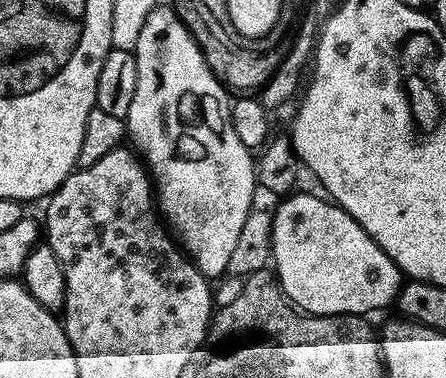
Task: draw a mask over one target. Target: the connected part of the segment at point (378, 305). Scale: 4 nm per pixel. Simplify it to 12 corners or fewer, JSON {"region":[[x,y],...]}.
{"region":[[286,196],[269,231],[311,315],[391,307],[403,276],[342,207]]}

